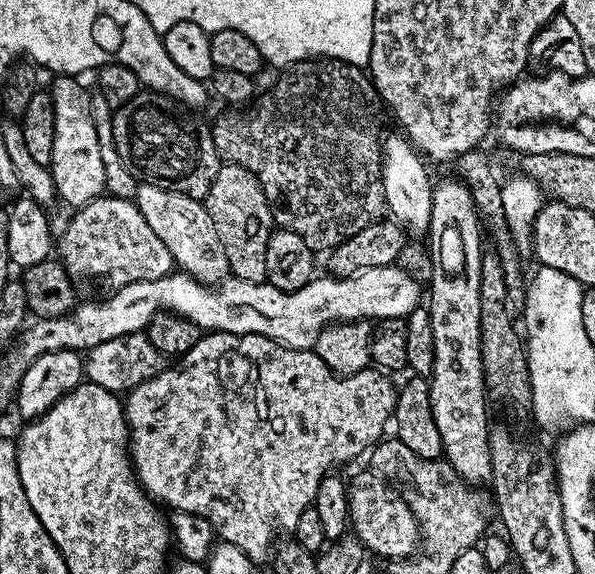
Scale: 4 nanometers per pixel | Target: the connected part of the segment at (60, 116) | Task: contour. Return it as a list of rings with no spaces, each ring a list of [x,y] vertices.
[[[58,75],[53,78],[54,86],[48,89],[54,108],[56,139],[48,150],[48,168],[54,177],[54,192],[70,204],[81,207],[89,201],[103,196],[106,188],[104,179],[104,159],[100,159],[100,139],[96,123],[90,114],[91,94],[81,85],[81,80],[70,75]]]

